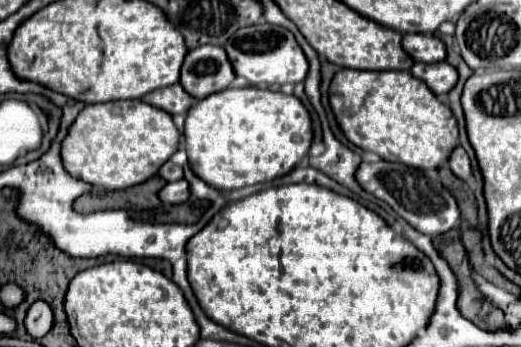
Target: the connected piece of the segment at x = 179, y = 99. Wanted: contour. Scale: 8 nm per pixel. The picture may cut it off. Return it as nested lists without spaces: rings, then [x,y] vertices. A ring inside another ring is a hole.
[[[174,83],[170,87],[164,87],[164,89],[156,89],[152,93],[146,93],[142,97],[144,103],[152,105],[152,107],[158,107],[170,115],[174,115],[174,123],[180,131],[183,131],[186,114],[184,113],[186,109],[190,109],[190,95],[184,93],[182,85],[180,83]]]

